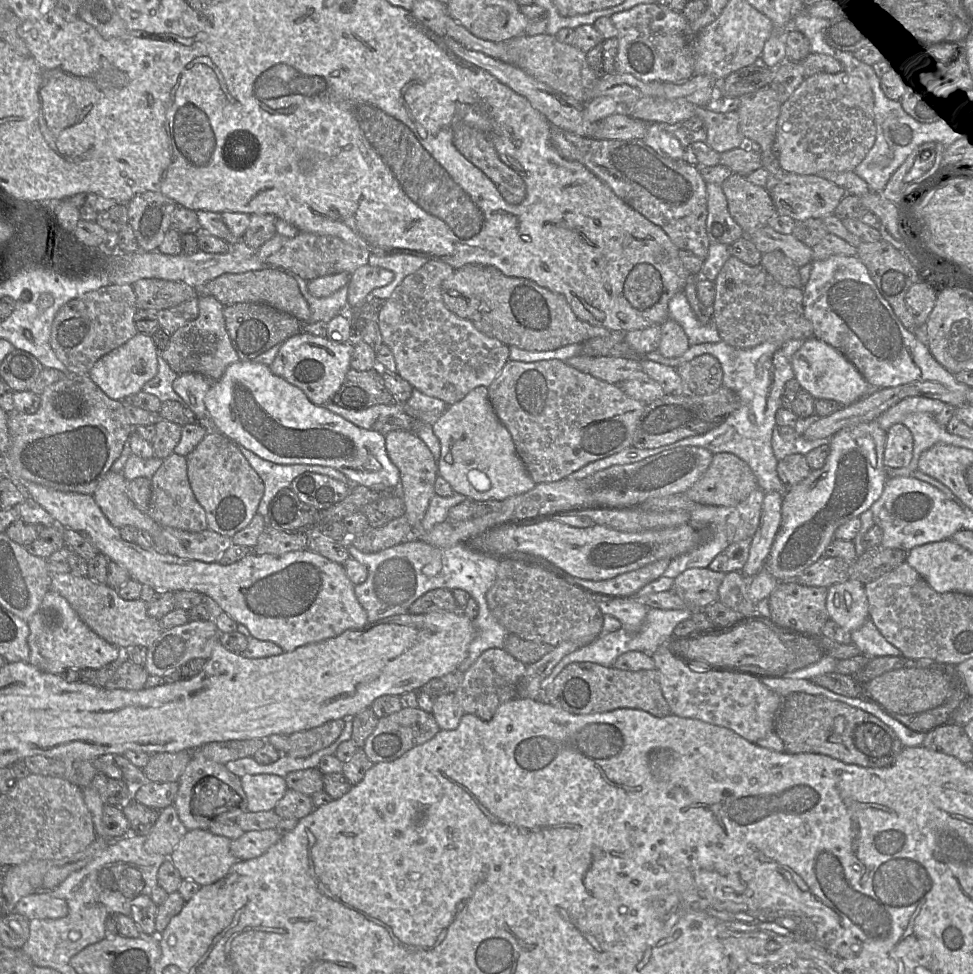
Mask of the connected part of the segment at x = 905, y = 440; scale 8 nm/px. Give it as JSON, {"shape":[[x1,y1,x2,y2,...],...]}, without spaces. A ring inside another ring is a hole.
{"shape":[[902,423,894,424,886,432,883,463,886,469,902,468,909,465,913,456,913,436]]}

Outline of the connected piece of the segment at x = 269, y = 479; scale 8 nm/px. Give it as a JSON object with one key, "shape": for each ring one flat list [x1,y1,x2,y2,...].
{"shape":[[238,445,238,448,264,483,265,490,257,513,266,518,266,524,269,504,273,498,280,490,290,487,292,481,302,473,314,472,326,475,343,482,351,489,357,485,342,472,331,467,306,464,280,465,260,458,242,445]]}

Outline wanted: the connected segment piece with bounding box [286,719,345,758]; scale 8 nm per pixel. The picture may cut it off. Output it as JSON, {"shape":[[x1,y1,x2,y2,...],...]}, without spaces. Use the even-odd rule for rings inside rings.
{"shape":[[344,719,331,720,321,726,289,735,287,755,293,758,307,758,330,746,342,733]]}

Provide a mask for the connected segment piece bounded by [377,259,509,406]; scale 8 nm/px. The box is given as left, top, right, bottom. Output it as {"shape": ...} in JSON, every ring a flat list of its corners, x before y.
{"shape":[[430,259,416,272,408,275,393,291,378,312,378,325,383,343,394,355,397,372,413,388,438,398,448,406,463,399,473,389,489,387,509,360,509,348,496,338,485,335,466,319,452,313,444,304,442,283,455,269,449,264]]}

